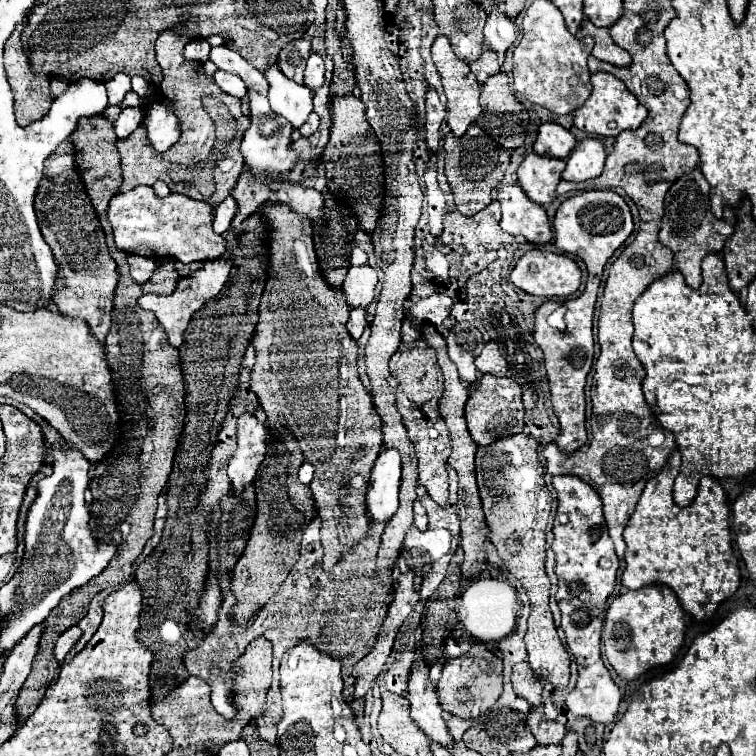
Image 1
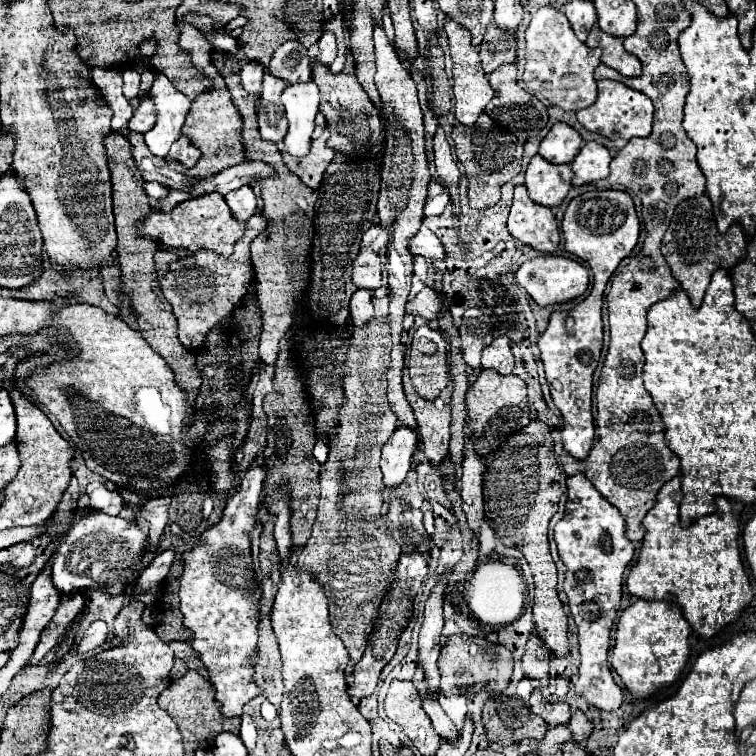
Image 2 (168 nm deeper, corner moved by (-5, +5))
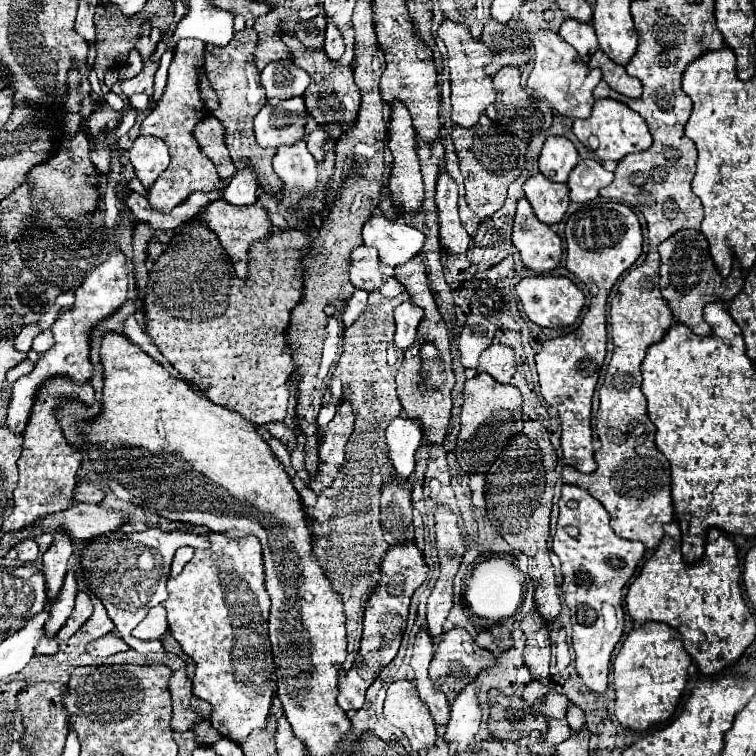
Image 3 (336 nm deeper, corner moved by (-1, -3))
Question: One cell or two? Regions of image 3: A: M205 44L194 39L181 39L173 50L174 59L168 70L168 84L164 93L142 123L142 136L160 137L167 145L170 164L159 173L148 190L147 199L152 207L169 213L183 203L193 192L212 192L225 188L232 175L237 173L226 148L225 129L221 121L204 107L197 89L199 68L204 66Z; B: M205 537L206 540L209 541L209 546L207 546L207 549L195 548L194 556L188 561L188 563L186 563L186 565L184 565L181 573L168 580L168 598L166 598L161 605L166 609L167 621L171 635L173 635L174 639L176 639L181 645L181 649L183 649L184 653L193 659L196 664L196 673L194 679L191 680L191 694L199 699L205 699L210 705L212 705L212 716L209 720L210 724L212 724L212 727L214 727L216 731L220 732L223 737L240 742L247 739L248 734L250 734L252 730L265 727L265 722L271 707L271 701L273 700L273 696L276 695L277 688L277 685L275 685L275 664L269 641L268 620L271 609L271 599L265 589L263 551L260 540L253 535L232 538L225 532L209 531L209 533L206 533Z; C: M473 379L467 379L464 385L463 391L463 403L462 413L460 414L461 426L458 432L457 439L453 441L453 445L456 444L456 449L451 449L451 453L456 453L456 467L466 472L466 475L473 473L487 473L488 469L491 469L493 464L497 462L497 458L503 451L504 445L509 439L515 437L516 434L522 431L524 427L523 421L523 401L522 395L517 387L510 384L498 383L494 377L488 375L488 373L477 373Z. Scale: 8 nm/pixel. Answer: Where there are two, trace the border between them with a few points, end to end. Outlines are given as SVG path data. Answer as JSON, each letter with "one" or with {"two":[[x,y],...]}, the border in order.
{"A":{"two":[[209,114],[194,125],[192,134],[199,148],[213,162],[217,174],[225,183]]},"B":"one","C":"one"}

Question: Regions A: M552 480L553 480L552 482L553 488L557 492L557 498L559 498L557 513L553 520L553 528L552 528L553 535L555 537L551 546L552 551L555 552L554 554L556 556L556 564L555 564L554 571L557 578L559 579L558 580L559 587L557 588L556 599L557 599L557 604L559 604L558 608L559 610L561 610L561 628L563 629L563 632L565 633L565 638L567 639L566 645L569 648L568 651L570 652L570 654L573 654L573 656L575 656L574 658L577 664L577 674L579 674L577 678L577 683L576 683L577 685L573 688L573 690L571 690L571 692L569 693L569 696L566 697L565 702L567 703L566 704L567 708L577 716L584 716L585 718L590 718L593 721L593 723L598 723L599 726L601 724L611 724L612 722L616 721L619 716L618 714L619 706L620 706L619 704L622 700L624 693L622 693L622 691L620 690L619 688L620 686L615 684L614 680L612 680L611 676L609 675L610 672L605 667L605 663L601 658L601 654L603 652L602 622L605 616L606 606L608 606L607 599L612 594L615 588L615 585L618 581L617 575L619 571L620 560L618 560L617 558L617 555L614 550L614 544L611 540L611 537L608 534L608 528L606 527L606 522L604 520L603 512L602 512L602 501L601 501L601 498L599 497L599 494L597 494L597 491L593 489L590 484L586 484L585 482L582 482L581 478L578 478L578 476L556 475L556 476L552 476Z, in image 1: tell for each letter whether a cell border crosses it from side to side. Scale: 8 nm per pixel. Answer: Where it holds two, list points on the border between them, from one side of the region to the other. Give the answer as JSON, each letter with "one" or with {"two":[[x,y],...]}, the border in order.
{"A":"one"}

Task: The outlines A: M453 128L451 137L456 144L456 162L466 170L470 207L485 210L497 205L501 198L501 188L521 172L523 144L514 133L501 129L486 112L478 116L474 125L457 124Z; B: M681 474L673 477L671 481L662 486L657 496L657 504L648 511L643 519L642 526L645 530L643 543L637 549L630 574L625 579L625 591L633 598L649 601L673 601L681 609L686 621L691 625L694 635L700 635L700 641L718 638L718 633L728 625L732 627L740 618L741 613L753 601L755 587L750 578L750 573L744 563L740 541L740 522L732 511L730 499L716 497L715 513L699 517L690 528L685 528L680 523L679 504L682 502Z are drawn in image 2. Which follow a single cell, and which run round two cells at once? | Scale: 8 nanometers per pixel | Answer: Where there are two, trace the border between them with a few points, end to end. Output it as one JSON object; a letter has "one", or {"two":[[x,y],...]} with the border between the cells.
{"A":"one","B":"one"}

